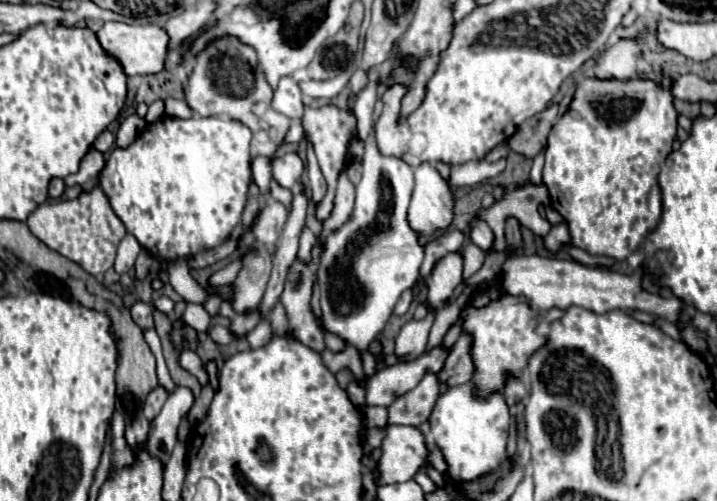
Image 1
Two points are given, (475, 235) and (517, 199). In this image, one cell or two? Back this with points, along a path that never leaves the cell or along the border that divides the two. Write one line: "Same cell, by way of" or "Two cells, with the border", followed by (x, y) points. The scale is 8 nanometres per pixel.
Two cells, with the border (479, 213), (479, 215), (488, 223), (488, 226), (490, 226), (493, 232), (493, 244), (489, 251)

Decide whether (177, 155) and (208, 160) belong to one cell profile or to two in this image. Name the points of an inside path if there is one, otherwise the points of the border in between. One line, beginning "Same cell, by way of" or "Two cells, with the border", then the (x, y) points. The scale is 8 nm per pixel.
Same cell, by way of (191, 152)

